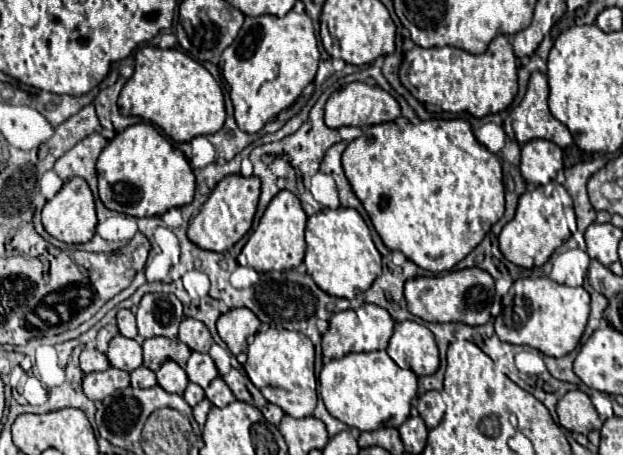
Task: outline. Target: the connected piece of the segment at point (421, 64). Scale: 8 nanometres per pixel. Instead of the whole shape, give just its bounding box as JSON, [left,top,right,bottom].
[399,35,517,117]

